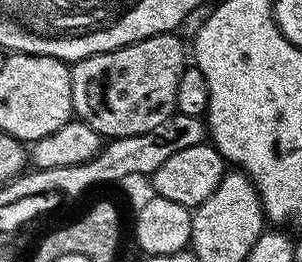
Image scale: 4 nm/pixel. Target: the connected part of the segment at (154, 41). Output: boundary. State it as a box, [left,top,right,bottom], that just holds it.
[70,32,188,138]

